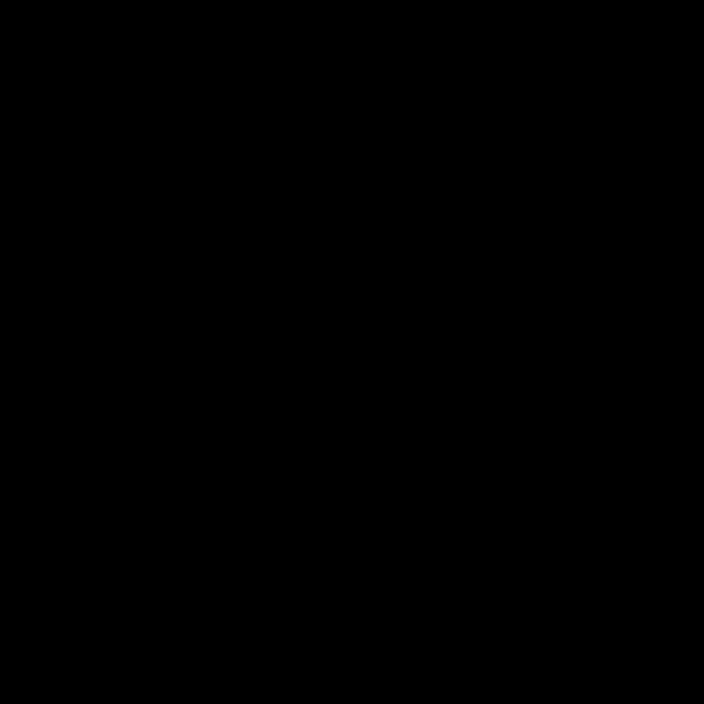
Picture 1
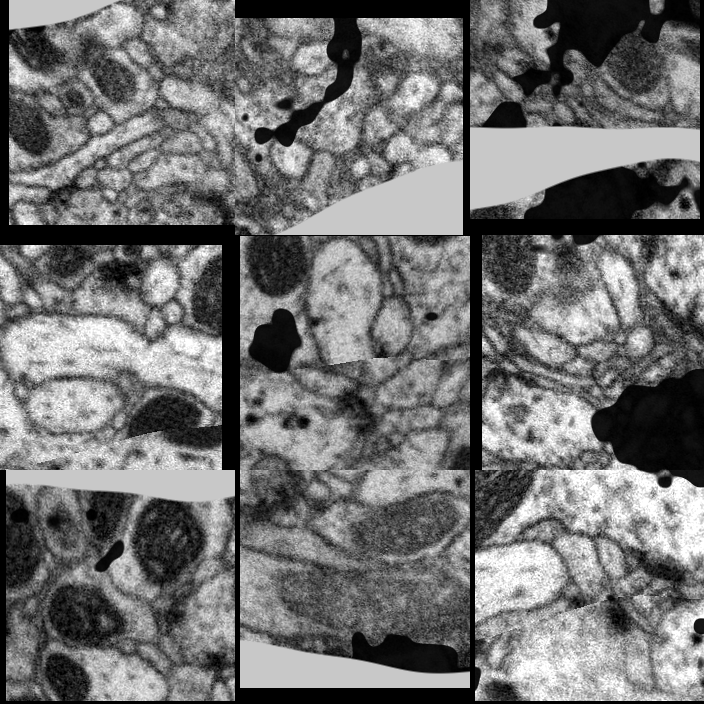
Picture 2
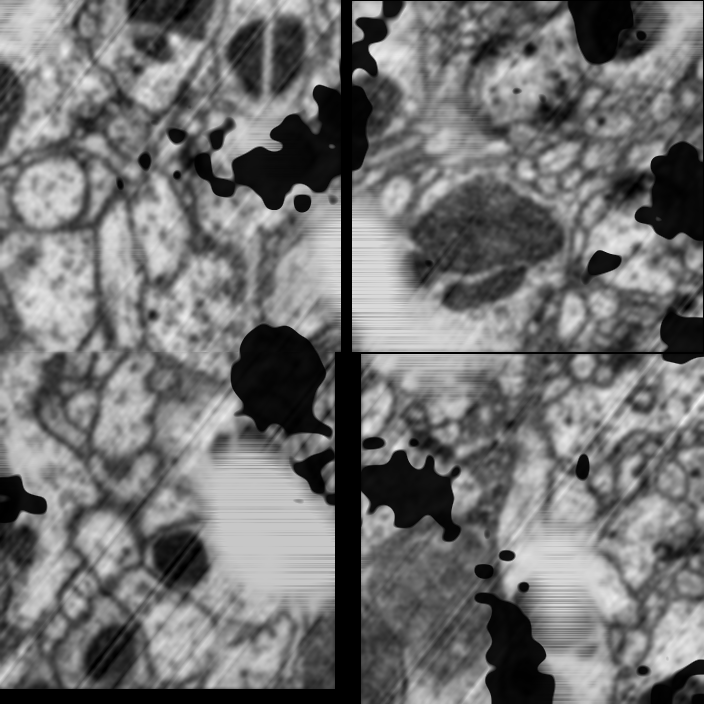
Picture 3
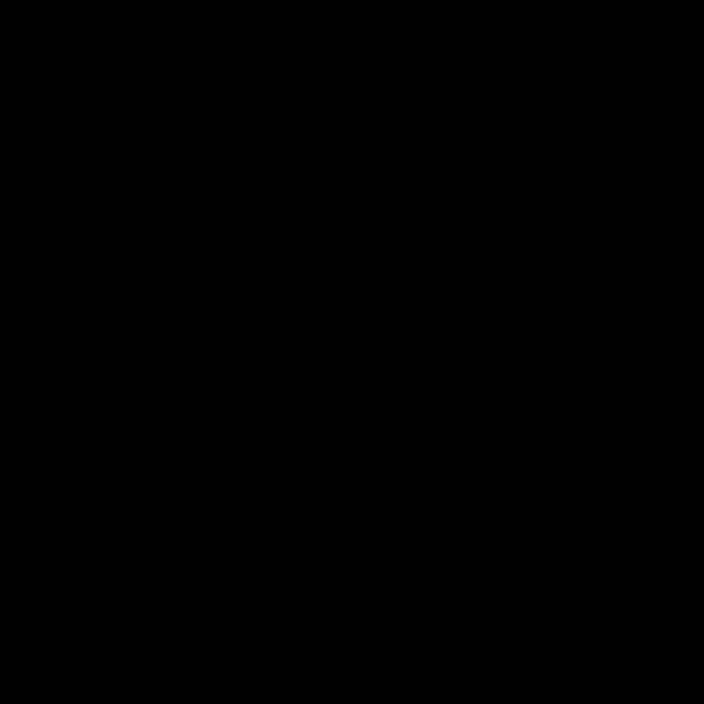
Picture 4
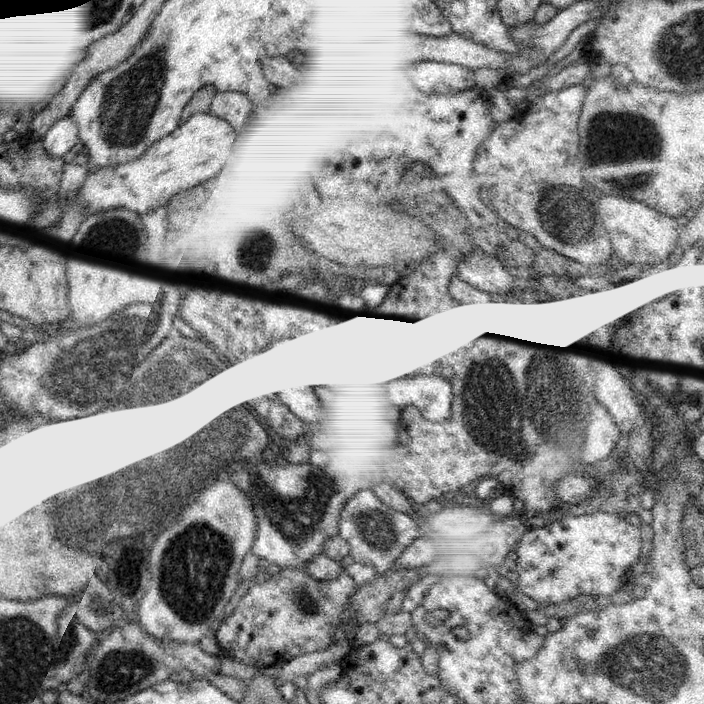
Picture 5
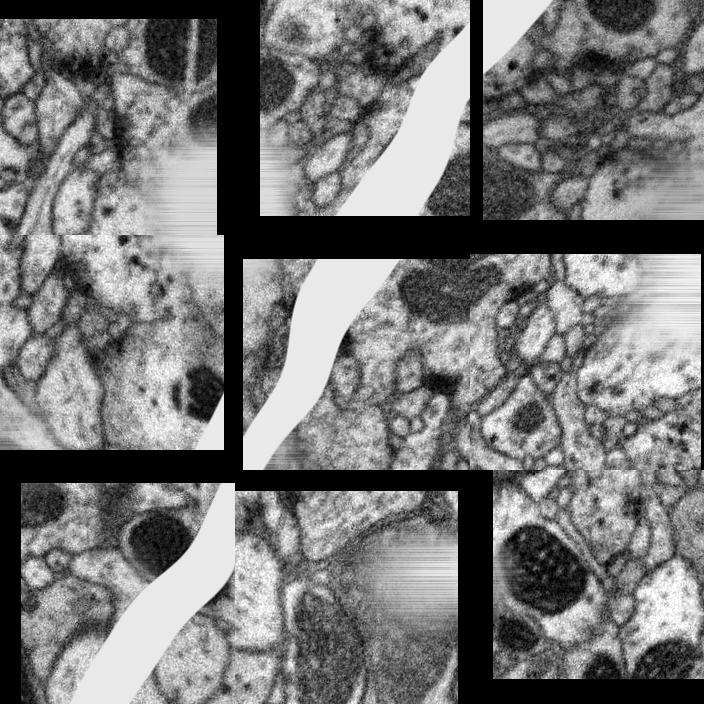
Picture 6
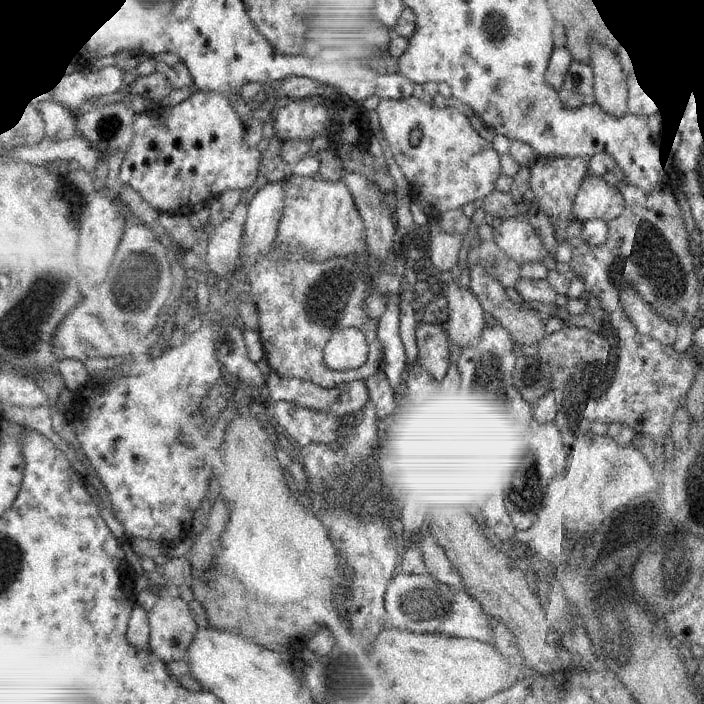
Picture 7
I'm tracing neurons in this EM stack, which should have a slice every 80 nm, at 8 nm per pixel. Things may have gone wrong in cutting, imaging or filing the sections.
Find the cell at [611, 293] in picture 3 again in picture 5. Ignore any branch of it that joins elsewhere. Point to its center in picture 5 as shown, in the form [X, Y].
[503, 537]

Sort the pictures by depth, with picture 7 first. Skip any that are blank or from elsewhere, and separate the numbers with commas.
7, 2, 5, 6, 3

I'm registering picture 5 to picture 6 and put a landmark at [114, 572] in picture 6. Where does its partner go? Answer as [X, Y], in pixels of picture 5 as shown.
[73, 215]

